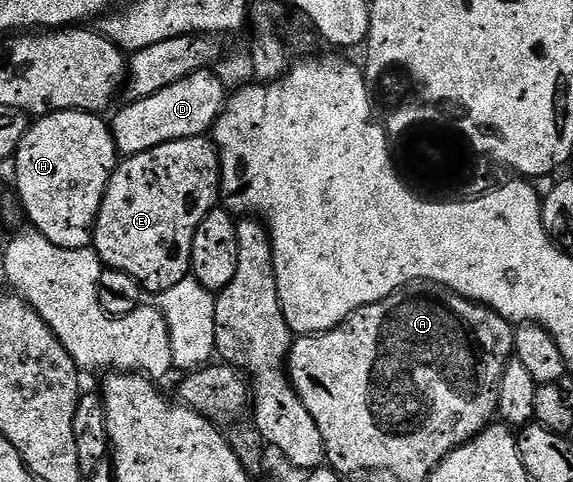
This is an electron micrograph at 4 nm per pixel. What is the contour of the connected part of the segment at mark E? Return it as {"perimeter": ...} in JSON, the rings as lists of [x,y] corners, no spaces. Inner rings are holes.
{"perimeter":[[[206,136],[172,140],[168,144],[148,148],[148,152],[123,157],[108,180],[100,212],[94,221],[92,249],[97,261],[103,267],[128,272],[128,276],[135,278],[147,295],[157,296],[180,284],[180,280],[190,274],[192,236],[196,236],[200,220],[219,205],[221,185],[218,150]]]}

